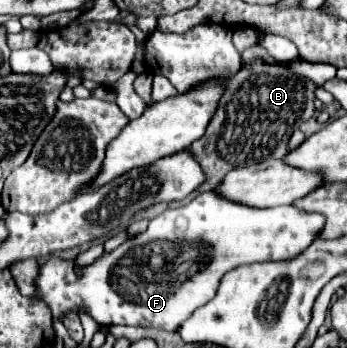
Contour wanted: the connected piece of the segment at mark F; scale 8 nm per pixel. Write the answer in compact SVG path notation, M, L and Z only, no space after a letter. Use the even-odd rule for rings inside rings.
M200 193L188 205L178 209L166 209L154 217L146 231L136 233L130 241L114 249L112 253L100 255L94 263L86 265L76 273L76 261L48 257L38 269L36 297L44 301L56 319L64 319L68 313L86 311L98 325L136 325L156 327L164 331L176 331L194 309L208 303L218 289L222 275L240 265L252 265L260 261L286 261L302 253L314 235L324 225L324 217L318 213L304 213L292 205L274 209L250 209L244 205L230 203L216 193ZM176 241L182 241L182 257Z

